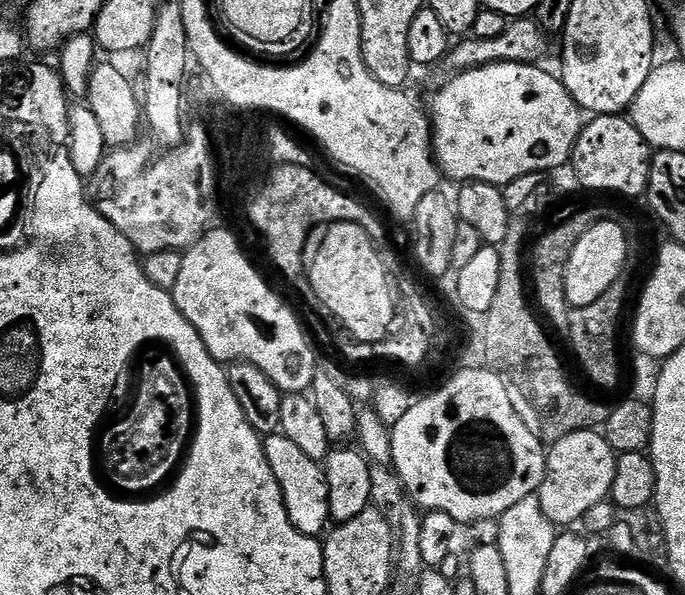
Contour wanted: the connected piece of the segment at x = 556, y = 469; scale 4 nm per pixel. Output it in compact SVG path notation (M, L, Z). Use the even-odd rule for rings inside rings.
M596 430L575 432L551 445L546 452L544 480L538 493L546 518L555 526L572 526L583 518L586 510L608 500L612 494L617 457L608 441Z

